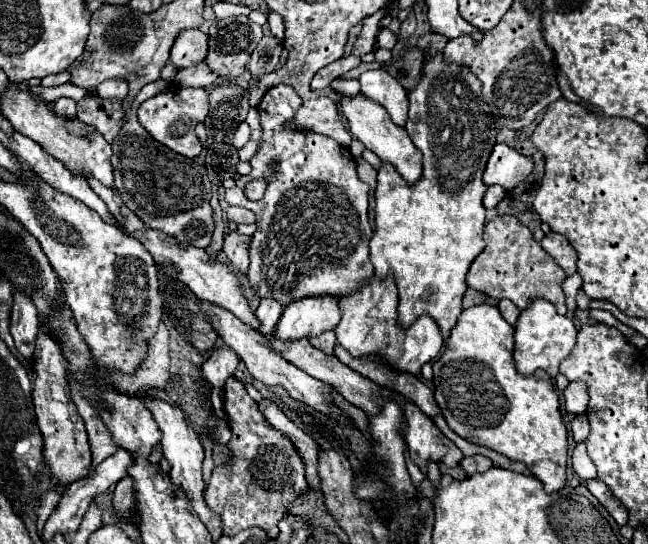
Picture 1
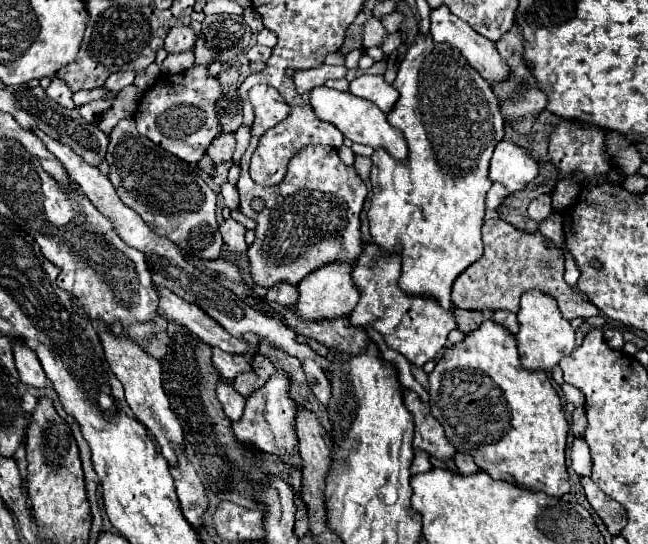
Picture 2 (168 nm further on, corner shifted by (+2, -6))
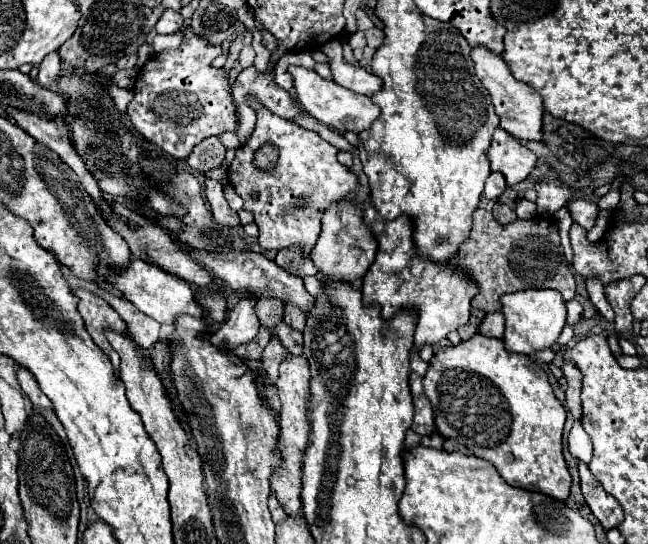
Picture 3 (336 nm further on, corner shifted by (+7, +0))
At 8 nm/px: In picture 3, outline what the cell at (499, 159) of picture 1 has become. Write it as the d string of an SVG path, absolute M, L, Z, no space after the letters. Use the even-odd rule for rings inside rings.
M498 128L492 136L492 144L488 148L490 168L494 172L502 172L508 186L526 180L526 176L536 166L536 154L512 138L508 132Z

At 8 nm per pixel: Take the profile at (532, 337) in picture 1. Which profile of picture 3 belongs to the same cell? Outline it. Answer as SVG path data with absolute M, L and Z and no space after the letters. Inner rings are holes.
M522 290L522 292L502 296L500 302L502 302L504 320L506 320L506 330L504 330L504 338L502 338L506 344L506 350L530 356L538 350L552 348L552 344L560 336L564 322L566 322L564 300L558 292L554 292L554 290Z

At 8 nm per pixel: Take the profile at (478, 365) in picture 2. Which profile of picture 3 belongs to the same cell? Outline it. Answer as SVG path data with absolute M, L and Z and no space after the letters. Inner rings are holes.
M474 334L470 340L460 342L458 346L438 350L430 360L422 384L426 396L432 402L436 428L444 438L454 438L462 446L470 448L478 458L492 462L510 486L534 490L556 500L568 498L572 478L562 453L566 410L554 396L546 372L542 366L532 362L530 356L508 352L504 342L498 338L484 338L482 334Z

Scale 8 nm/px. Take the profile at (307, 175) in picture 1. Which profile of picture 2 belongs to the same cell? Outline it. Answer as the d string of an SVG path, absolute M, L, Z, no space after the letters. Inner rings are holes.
M253 86L249 90L249 100L255 108L255 122L251 126L251 144L241 160L237 190L241 196L239 210L257 224L255 242L247 250L253 282L265 290L271 290L281 282L297 286L305 276L321 266L331 262L355 262L363 254L365 246L359 232L359 214L367 196L367 188L355 168L347 166L331 146L309 146L289 160L289 168L281 184L271 188L255 184L249 178L249 160L257 148L259 136L267 128L277 126L291 108L271 86ZM253 198L261 198L265 202L261 212L251 208Z

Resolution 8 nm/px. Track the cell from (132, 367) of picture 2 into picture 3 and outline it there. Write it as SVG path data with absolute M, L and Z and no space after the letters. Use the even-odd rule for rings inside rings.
M78 288L78 290L72 290L72 294L76 294L78 300L80 300L80 302L78 302L78 312L80 312L80 316L84 318L84 324L86 324L88 334L90 334L92 340L102 348L102 352L110 356L110 360L112 360L112 364L114 364L114 370L118 372L120 358L118 358L118 354L114 352L114 348L110 346L110 342L106 340L104 330L106 330L106 328L112 328L112 330L116 330L116 332L126 334L126 324L122 322L122 318L118 316L118 312L116 312L106 300L94 296L92 292Z

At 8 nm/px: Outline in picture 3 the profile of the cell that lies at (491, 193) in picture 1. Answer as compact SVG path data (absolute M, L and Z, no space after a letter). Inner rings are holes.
M490 172L488 180L486 180L484 196L490 198L490 200L494 200L494 198L498 198L504 190L506 190L506 180L502 178L502 174L498 174L498 172Z

